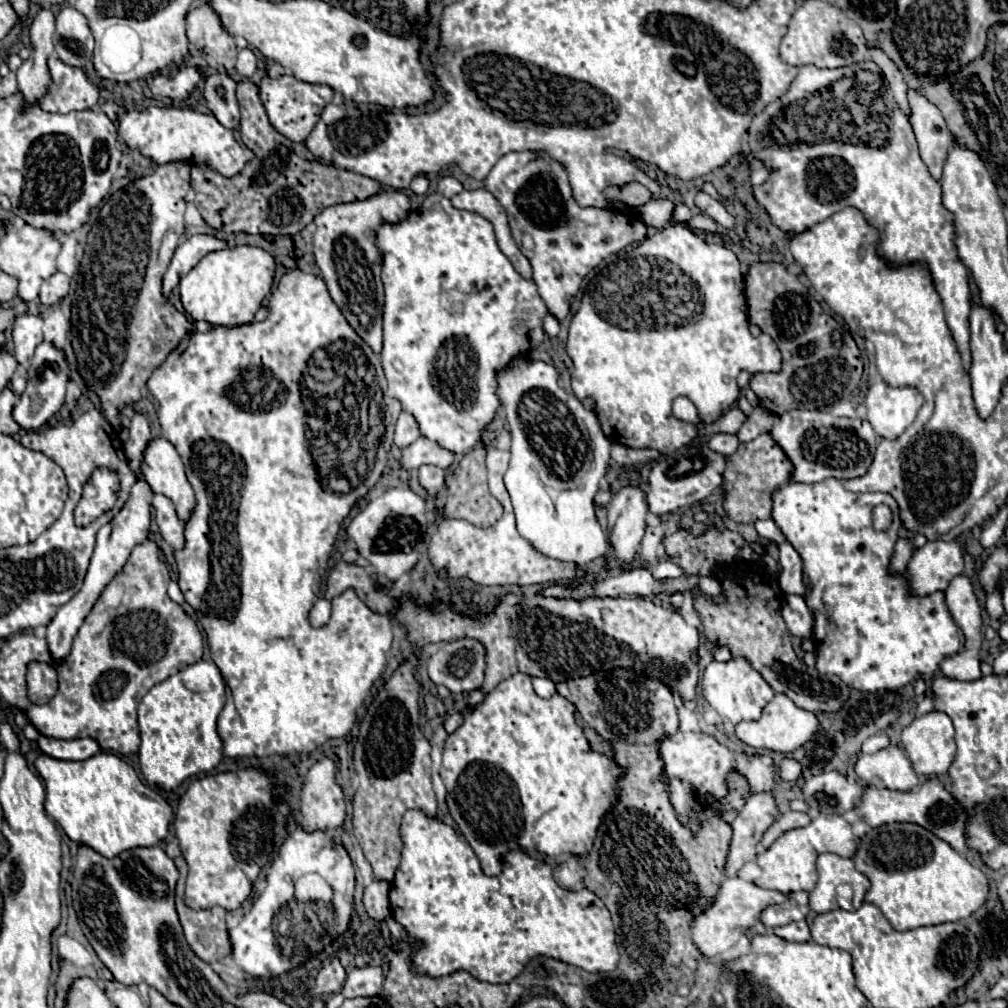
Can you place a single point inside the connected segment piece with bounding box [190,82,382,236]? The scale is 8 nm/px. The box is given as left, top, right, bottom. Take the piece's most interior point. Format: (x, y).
(276, 187)

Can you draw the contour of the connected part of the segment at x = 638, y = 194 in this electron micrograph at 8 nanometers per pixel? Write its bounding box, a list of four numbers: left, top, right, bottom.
[604,182,652,208]

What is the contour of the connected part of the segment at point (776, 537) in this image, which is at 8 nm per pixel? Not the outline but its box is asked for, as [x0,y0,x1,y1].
[756,518,786,544]

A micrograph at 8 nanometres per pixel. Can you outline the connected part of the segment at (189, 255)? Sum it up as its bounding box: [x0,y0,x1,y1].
[164,234,226,296]

